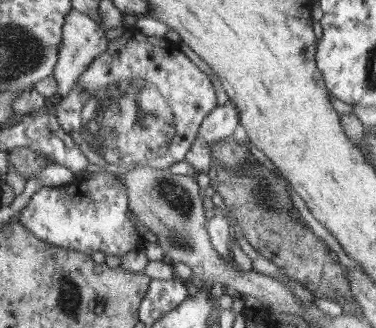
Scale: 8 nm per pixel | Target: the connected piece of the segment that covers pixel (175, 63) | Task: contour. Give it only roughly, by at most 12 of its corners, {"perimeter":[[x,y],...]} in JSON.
{"perimeter":[[125,28],[53,113],[117,174],[185,159],[217,101]]}

